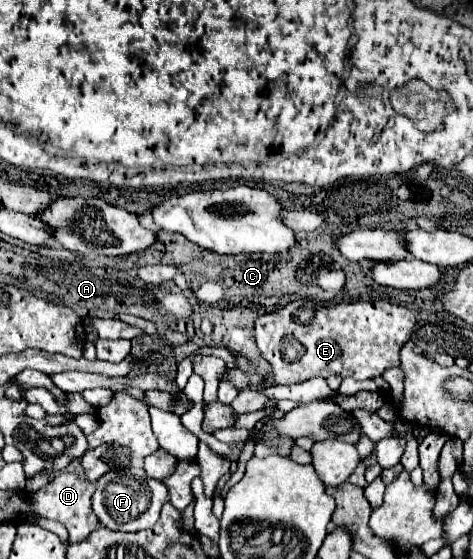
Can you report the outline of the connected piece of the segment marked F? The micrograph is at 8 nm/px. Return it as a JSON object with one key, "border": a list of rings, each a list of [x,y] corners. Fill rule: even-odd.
{"border":[[[127,467],[121,471],[109,471],[97,479],[97,491],[93,493],[93,511],[99,521],[111,531],[141,531],[155,525],[159,511],[167,501],[167,487],[145,473],[143,467]]]}

